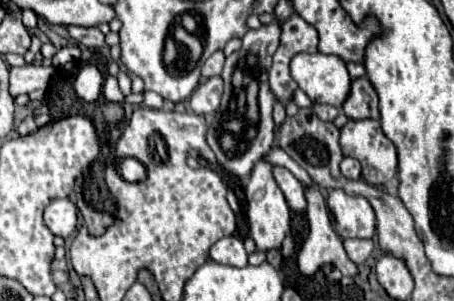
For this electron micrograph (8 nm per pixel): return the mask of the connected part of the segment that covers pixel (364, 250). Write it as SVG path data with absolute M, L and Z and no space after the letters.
M359 238L343 240L343 246L345 246L347 256L349 256L355 264L363 264L363 262L371 256L371 250L373 250L373 242L371 242L371 240L359 240Z

